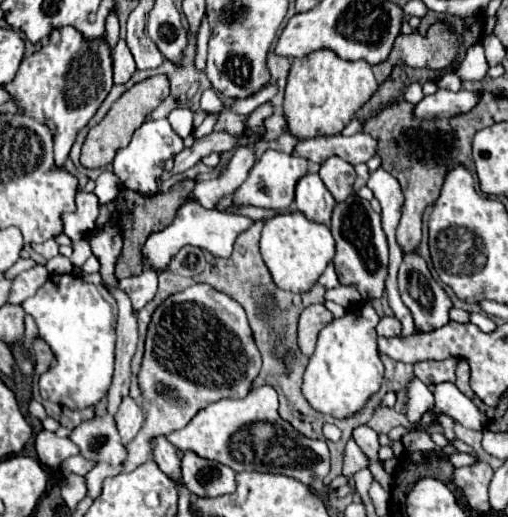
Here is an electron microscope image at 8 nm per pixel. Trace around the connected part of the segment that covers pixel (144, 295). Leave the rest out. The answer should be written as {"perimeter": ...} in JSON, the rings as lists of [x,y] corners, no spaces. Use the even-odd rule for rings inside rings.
{"perimeter":[[[145,267],[139,275],[121,279],[119,285],[121,289],[125,289],[133,301],[133,309],[139,311],[147,301],[151,301],[157,293],[157,277],[159,271],[153,267]]]}

